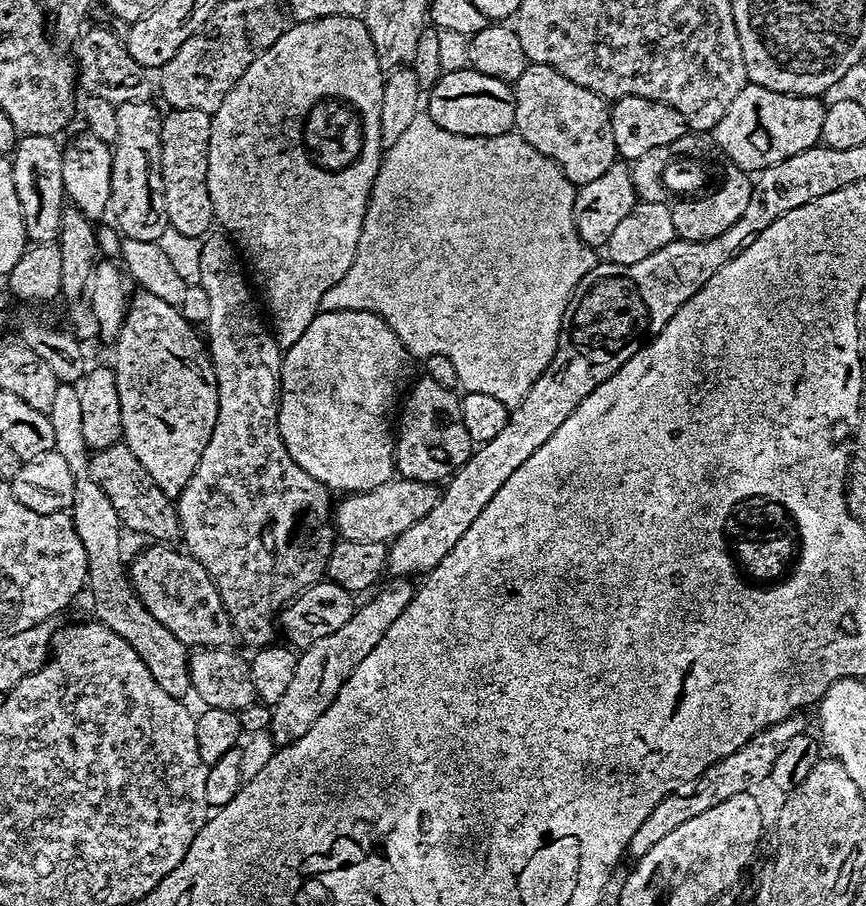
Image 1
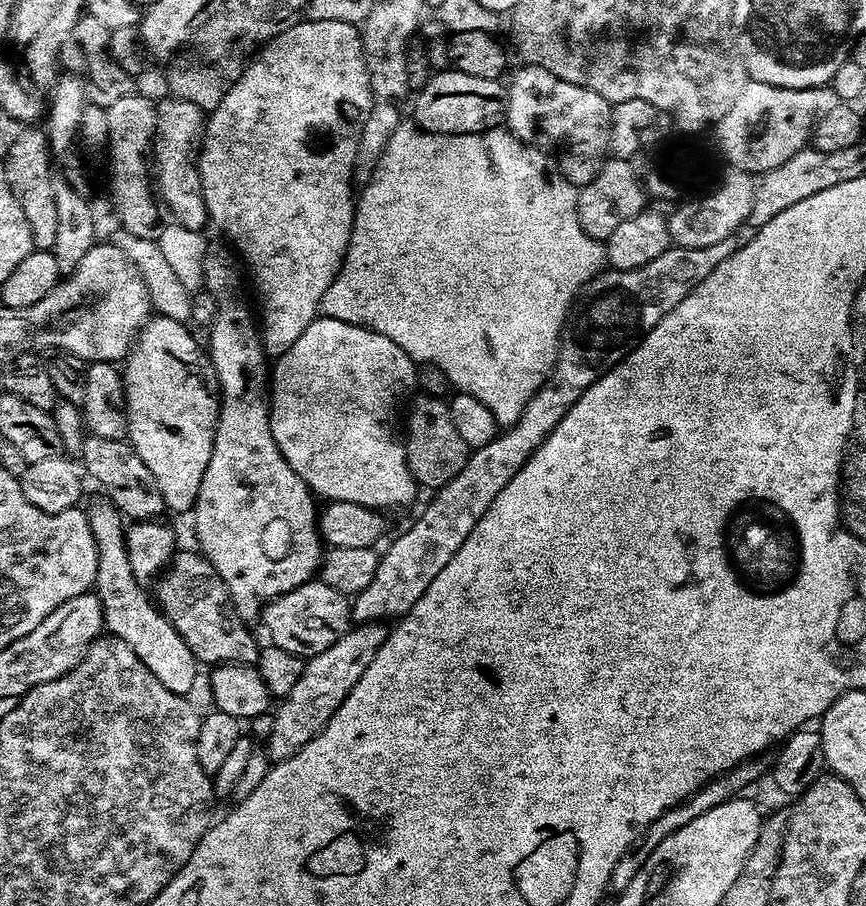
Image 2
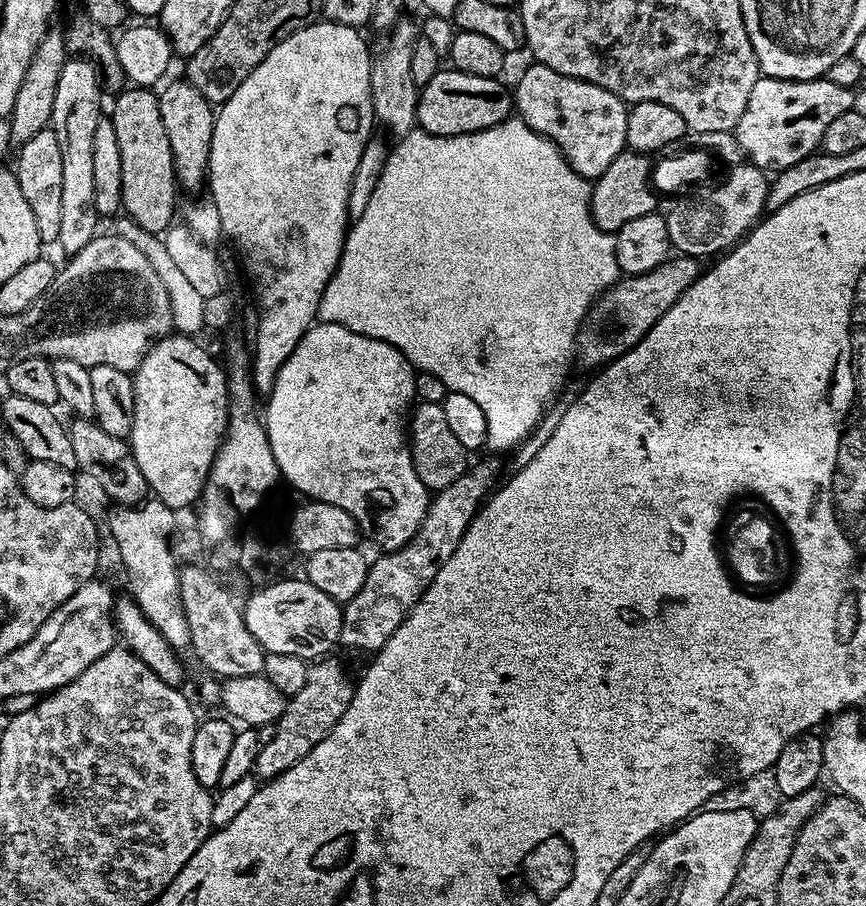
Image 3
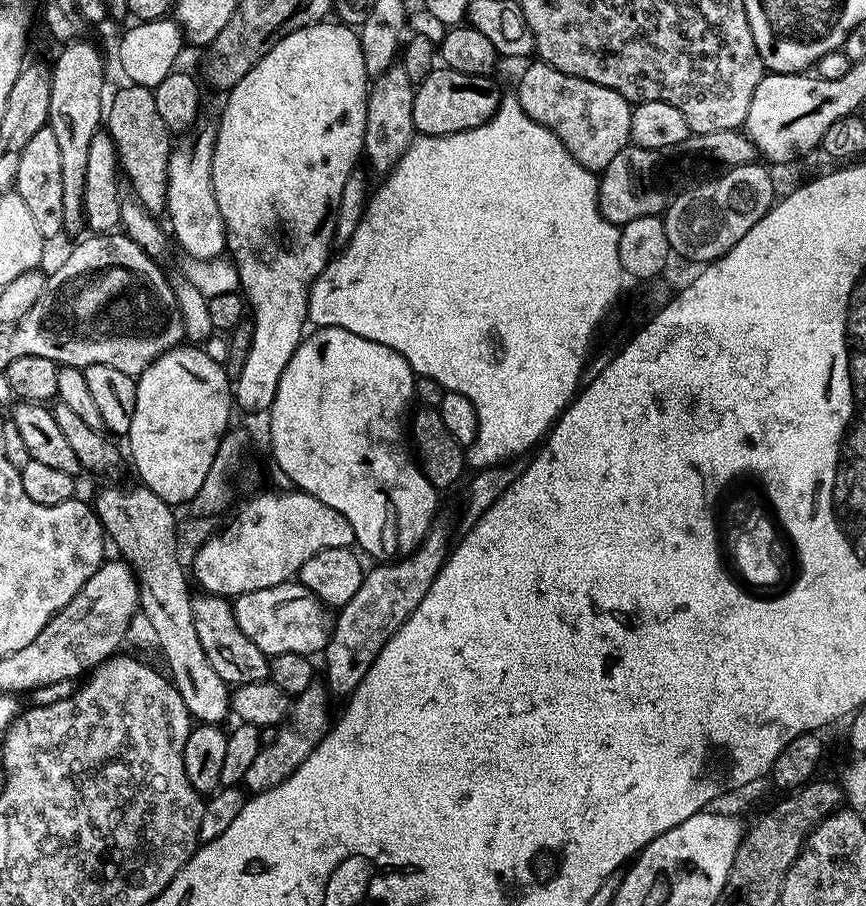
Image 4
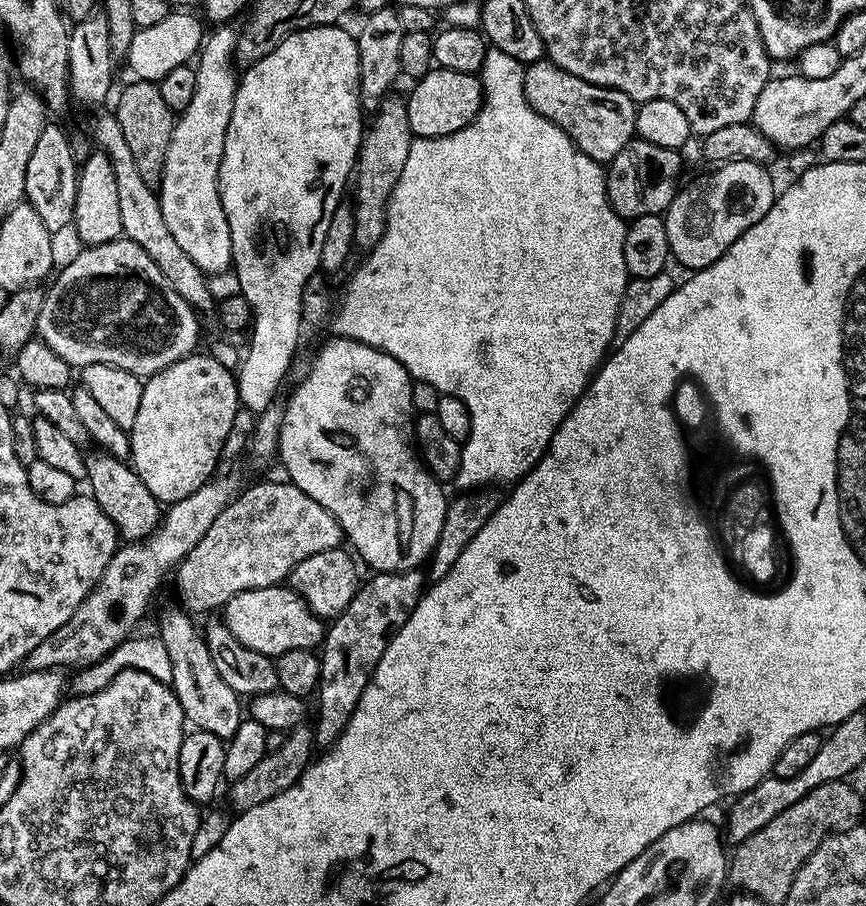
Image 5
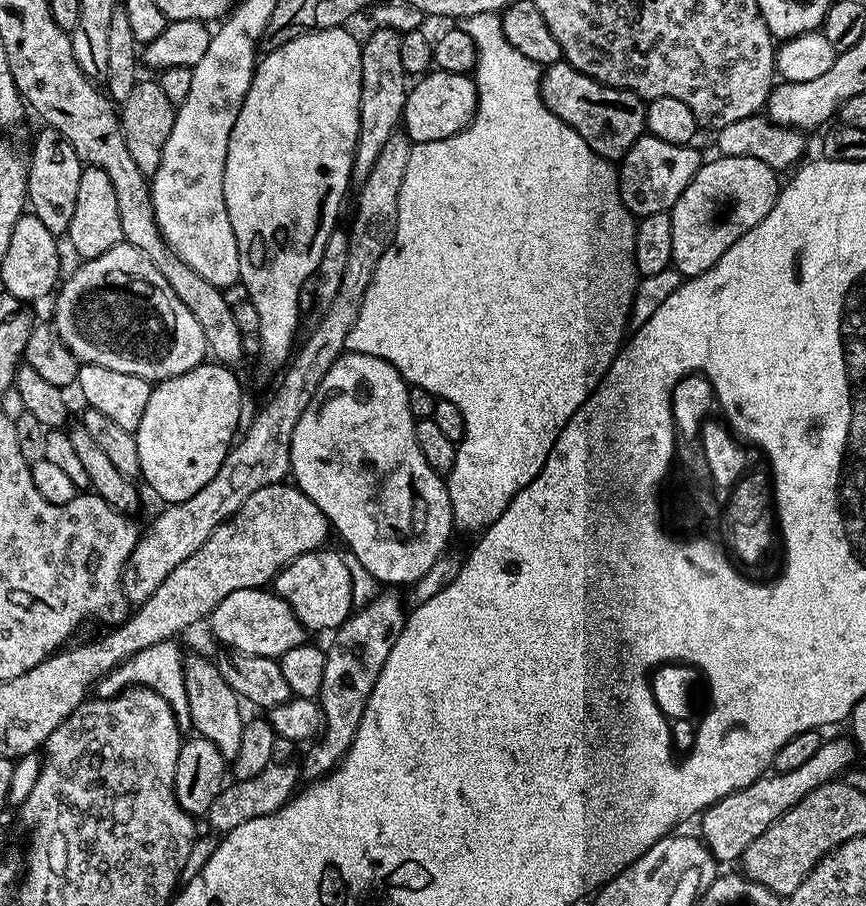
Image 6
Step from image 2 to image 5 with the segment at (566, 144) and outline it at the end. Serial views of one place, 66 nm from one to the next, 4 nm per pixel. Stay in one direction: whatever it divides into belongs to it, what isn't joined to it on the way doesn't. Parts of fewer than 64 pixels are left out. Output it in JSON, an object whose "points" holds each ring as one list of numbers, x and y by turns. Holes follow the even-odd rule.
{"points":[[545,58,527,65,524,70,524,89,530,106,542,118,554,122,590,158,607,165,636,136,637,103,613,88,594,86,574,74,562,71]]}

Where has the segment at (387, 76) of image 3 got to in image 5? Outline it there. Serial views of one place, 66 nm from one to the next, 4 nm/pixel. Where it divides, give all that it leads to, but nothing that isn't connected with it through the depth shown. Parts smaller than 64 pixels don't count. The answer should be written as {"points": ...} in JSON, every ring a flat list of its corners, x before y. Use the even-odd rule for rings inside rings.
{"points":[[396,94,389,95,388,99,380,103,371,120,361,139,360,155,356,157,354,169,354,238,355,247,364,248,363,250,371,250,386,230,388,199,390,194,394,194,394,186,398,186,398,178,402,178,402,169,406,167,406,154,410,154,414,139,410,130,408,105,401,97,399,100]]}

